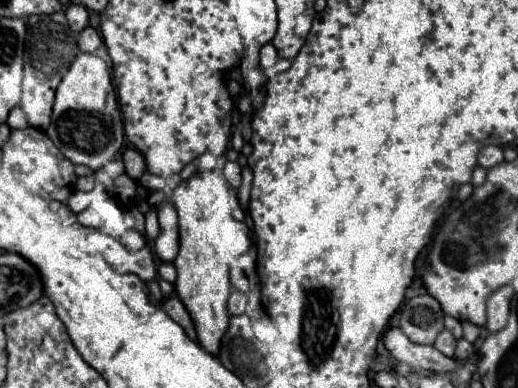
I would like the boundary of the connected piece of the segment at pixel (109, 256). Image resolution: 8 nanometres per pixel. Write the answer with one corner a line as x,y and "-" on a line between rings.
93,232
89,236
89,242
91,242
91,252
99,252
117,272
131,272
141,280
151,280
157,272
155,262
147,248
133,252
115,238
101,232

